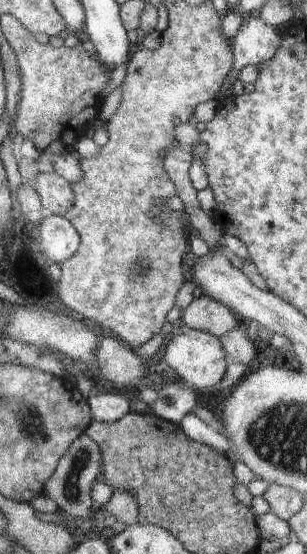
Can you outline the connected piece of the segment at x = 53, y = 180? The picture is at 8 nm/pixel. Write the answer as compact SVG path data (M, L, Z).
M39 172L30 185L40 195L43 207L49 214L64 217L74 206L75 194L71 183L56 173Z

